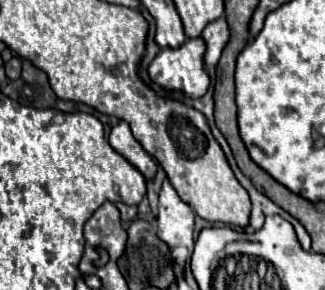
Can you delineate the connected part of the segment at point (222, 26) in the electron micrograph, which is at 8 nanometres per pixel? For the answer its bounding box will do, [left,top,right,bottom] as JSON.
[202,18,230,65]

